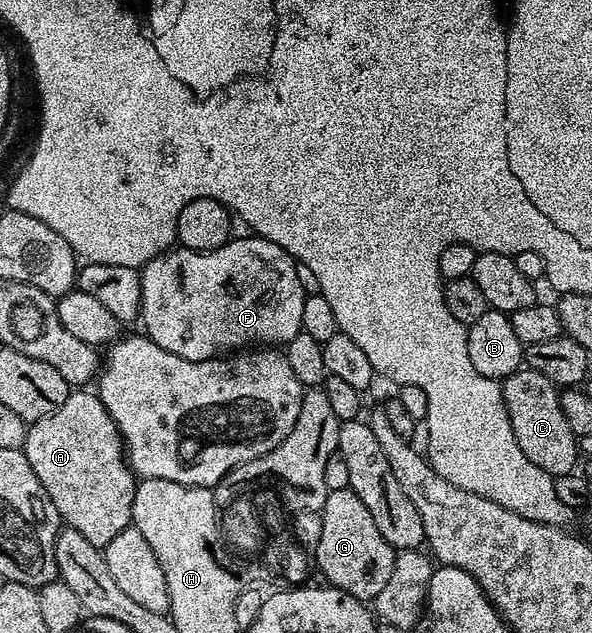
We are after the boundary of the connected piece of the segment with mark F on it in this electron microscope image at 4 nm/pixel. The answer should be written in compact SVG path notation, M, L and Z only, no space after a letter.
M258 237L231 239L224 247L212 251L172 249L158 255L141 268L142 330L161 349L169 349L169 353L189 361L217 359L256 345L286 345L303 330L301 309L305 292L295 264L285 249Z

